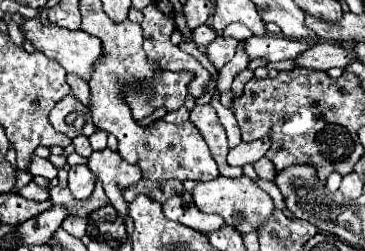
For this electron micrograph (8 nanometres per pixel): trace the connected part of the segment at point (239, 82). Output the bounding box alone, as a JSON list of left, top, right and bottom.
[232,69,254,97]

